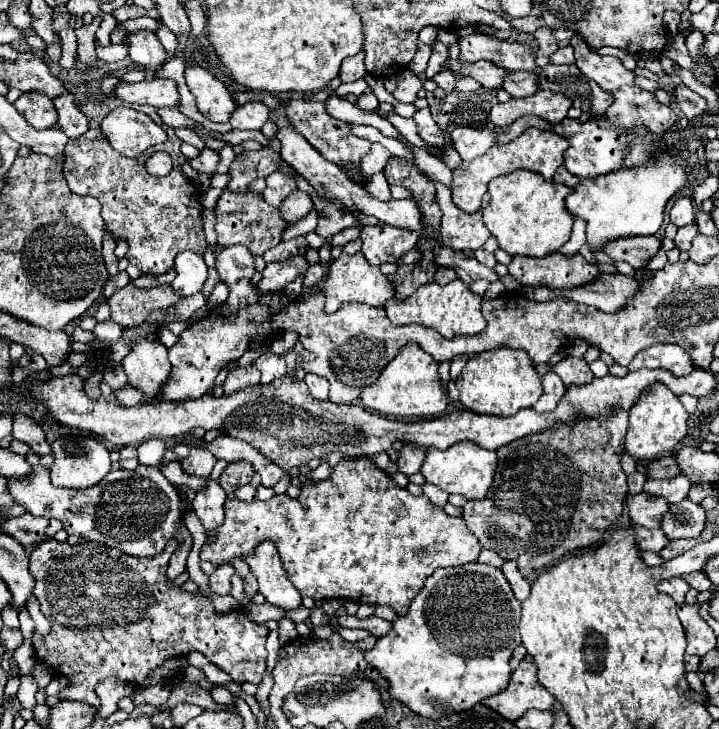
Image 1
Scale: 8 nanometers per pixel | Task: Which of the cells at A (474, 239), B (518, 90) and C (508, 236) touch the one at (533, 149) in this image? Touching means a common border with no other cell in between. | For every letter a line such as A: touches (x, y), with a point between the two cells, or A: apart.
A: touches (462, 209)
B: apart
C: touches (517, 170)

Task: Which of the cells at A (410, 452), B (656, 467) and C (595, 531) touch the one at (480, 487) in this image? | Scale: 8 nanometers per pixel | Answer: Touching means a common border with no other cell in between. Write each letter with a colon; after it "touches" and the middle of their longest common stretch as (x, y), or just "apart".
A: touches (423, 461)
B: apart
C: touches (491, 482)

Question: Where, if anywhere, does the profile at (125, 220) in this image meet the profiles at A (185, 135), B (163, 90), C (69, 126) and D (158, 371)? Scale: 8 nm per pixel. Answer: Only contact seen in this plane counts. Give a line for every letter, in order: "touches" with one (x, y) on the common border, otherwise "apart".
A: touches (177, 135)
B: touches (134, 102)
C: touches (85, 117)
D: apart

